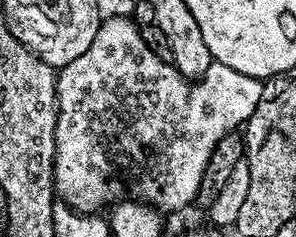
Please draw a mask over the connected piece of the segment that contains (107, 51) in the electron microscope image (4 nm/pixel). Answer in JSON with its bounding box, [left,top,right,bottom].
[52,16,263,213]

